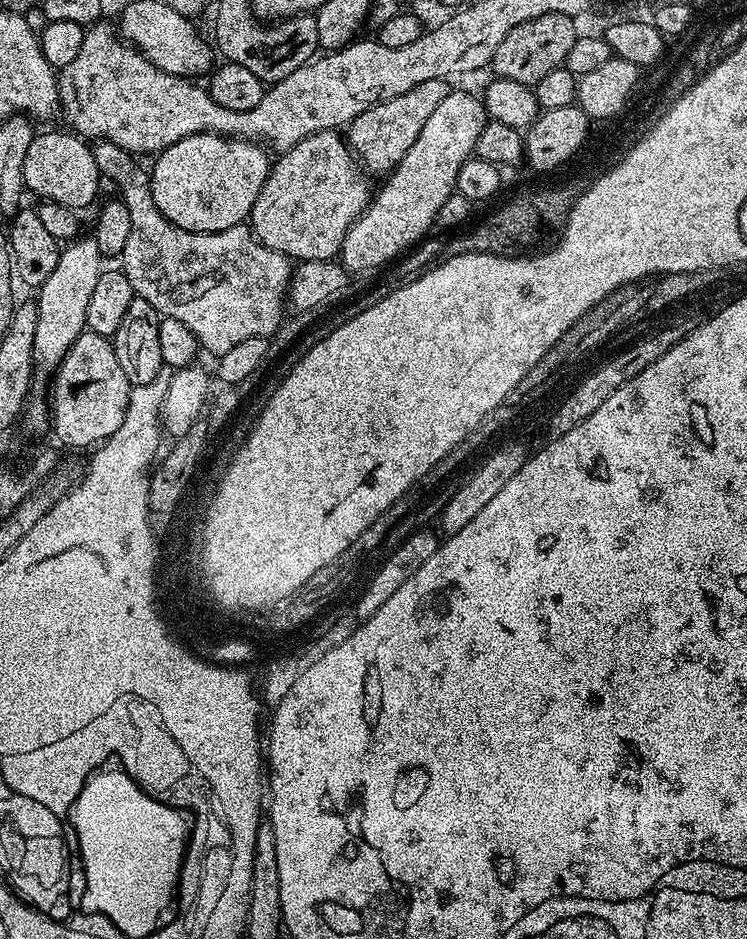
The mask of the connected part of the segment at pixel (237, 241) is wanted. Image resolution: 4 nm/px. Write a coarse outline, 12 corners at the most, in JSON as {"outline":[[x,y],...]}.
{"outline":[[99,141],[130,210],[122,271],[212,358],[284,316],[293,261],[247,223],[171,224],[149,169]]}

